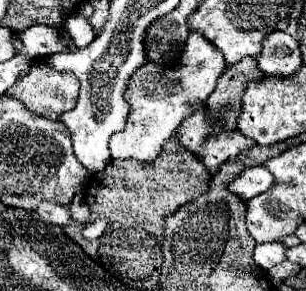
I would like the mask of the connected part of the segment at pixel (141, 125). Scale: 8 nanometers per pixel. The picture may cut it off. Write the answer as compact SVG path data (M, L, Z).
M192 31L188 35L188 43L180 55L180 65L176 65L172 71L162 71L160 67L148 63L140 67L132 77L132 85L128 85L128 103L132 105L128 125L124 131L112 135L110 141L112 157L152 165L158 159L164 143L176 131L176 125L180 125L180 121L188 115L188 105L192 105L192 101L206 101L216 89L216 81L224 71L224 53L220 53L220 49L216 49L200 31Z

